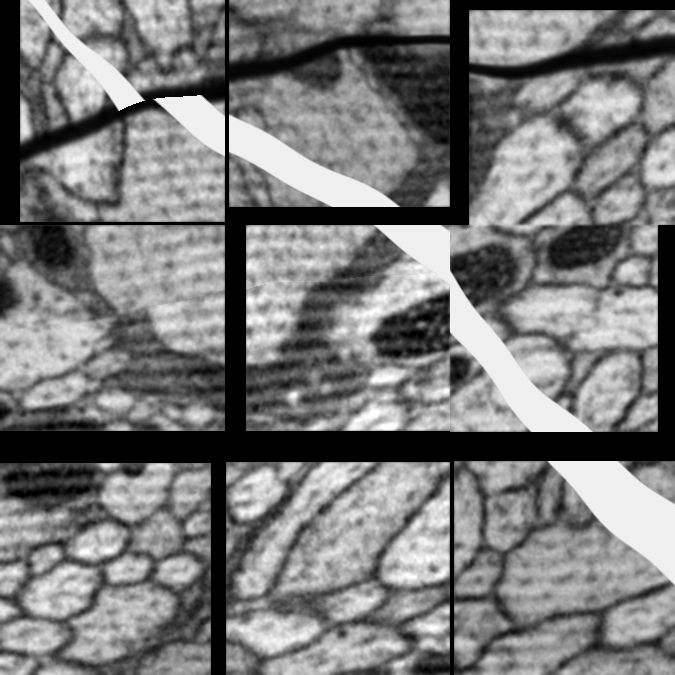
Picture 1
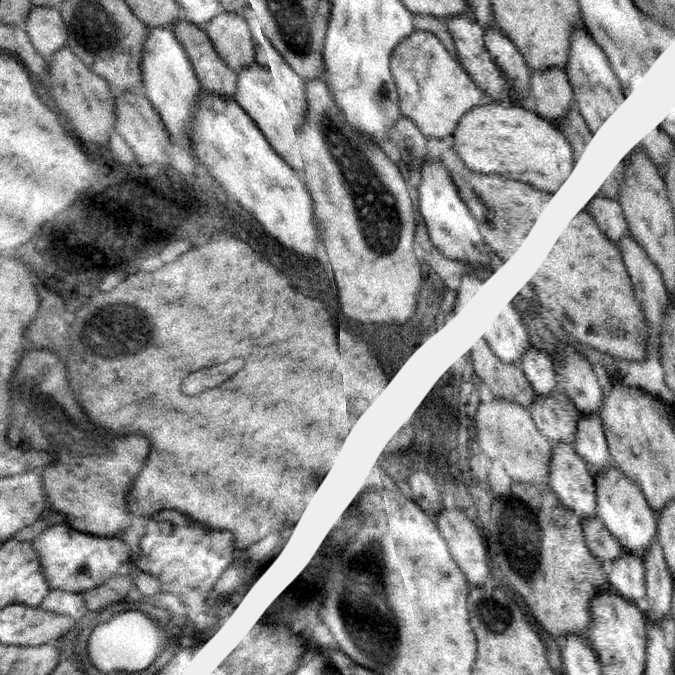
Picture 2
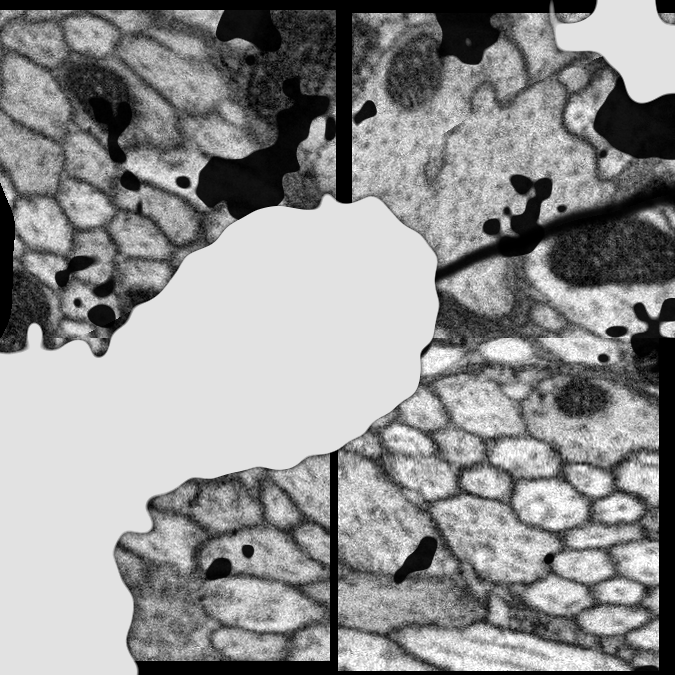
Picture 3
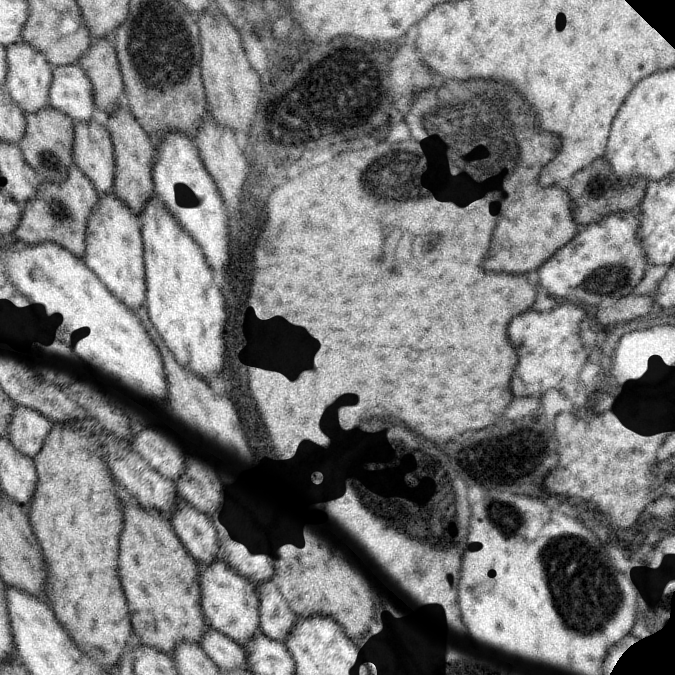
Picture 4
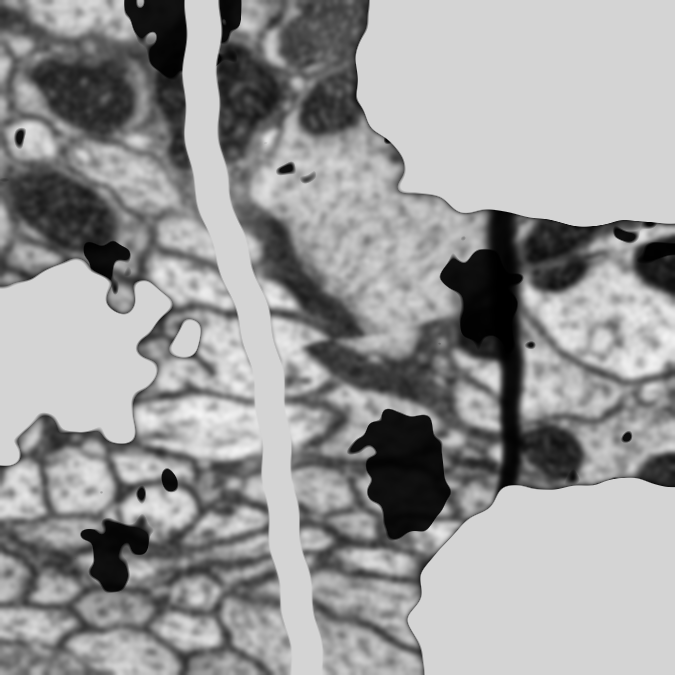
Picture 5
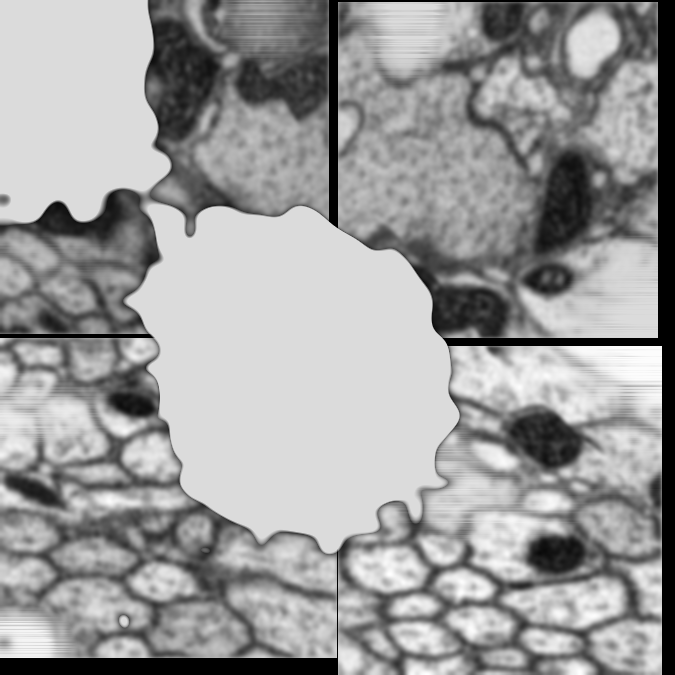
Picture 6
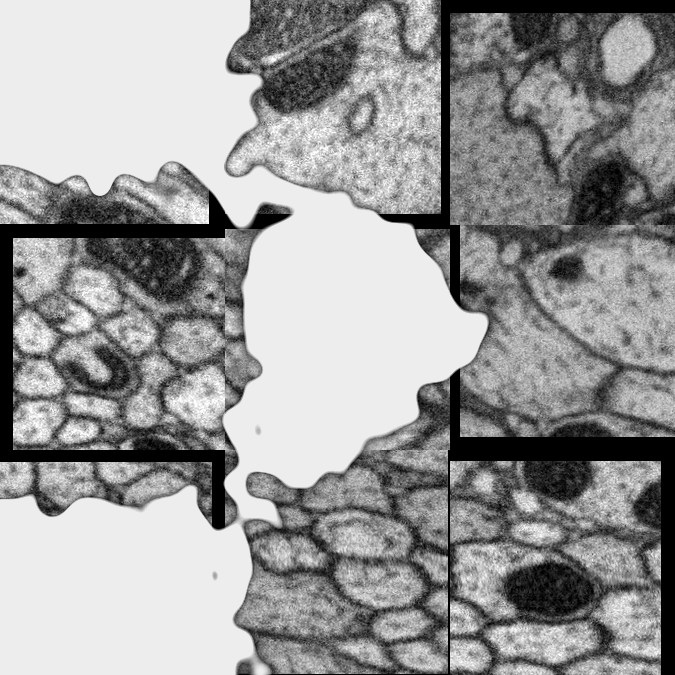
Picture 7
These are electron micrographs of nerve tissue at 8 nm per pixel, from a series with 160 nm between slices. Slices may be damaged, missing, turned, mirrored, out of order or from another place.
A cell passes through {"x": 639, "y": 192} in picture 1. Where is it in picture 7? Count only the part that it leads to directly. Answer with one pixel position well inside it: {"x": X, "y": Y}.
{"x": 133, "y": 331}

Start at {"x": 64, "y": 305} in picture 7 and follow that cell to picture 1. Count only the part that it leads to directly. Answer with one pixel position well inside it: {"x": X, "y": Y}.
{"x": 666, "y": 158}

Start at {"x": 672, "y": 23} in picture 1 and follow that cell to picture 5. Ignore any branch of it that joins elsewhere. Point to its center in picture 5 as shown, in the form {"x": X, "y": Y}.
{"x": 30, "y": 140}

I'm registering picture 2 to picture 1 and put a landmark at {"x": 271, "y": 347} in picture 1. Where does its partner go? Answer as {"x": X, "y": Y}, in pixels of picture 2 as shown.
{"x": 386, "y": 350}

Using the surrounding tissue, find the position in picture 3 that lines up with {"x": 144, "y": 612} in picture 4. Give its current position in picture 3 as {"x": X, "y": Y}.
{"x": 466, "y": 557}

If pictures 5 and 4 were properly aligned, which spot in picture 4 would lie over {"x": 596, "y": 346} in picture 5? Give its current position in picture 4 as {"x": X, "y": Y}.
{"x": 473, "y": 590}

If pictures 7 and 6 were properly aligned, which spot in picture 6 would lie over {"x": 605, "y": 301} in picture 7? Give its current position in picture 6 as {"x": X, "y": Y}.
{"x": 573, "y": 302}

